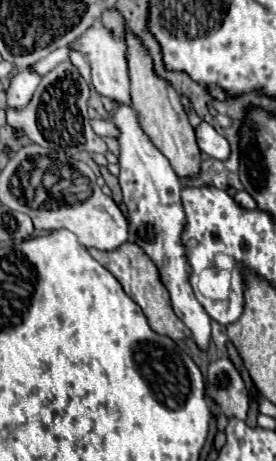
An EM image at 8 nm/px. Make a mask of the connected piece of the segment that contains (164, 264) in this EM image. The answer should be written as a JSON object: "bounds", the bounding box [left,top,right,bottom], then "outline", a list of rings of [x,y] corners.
{"bounds":[114,105,210,351],"outline":[[[116,105],[114,123],[120,129],[120,187],[124,195],[124,203],[130,213],[130,233],[132,241],[138,243],[146,255],[156,263],[160,269],[162,281],[172,297],[174,313],[184,321],[184,325],[190,329],[192,339],[196,345],[206,351],[210,343],[210,317],[204,311],[204,307],[198,303],[198,299],[192,293],[190,281],[188,281],[188,259],[184,253],[184,247],[180,243],[180,233],[184,229],[184,209],[180,203],[180,191],[182,185],[178,181],[178,175],[174,173],[168,159],[154,147],[154,143],[148,139],[148,135],[140,129],[136,111],[128,105]]]}

